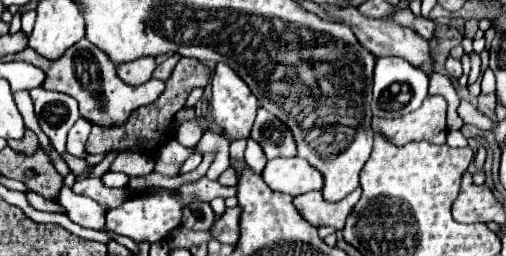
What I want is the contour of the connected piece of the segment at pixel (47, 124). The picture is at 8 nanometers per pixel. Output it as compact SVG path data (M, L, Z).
M35 87L31 93L35 115L39 119L39 125L43 133L49 137L53 149L59 153L59 157L65 161L65 139L73 123L79 119L77 101L65 93L45 91L43 87Z

